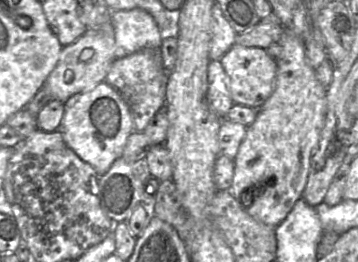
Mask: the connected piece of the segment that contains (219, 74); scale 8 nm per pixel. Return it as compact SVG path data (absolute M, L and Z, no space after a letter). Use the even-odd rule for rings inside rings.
M210 60L208 65L208 100L220 117L225 117L234 104L228 77L220 60Z

